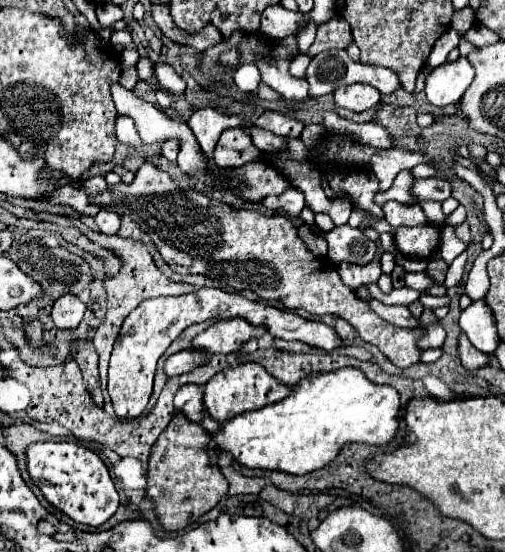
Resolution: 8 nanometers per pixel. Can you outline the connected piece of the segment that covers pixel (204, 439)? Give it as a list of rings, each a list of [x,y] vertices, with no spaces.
[[[175,414],[151,448],[145,494],[153,500],[163,530],[183,530],[187,524],[207,514],[227,494],[229,484],[217,466],[219,454],[209,442],[211,436],[201,424],[189,422],[183,414]]]

